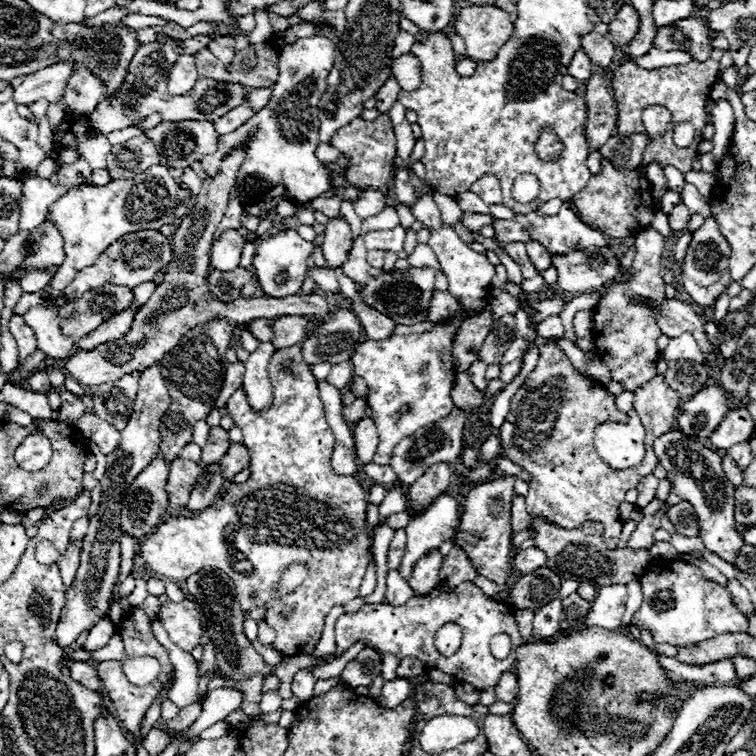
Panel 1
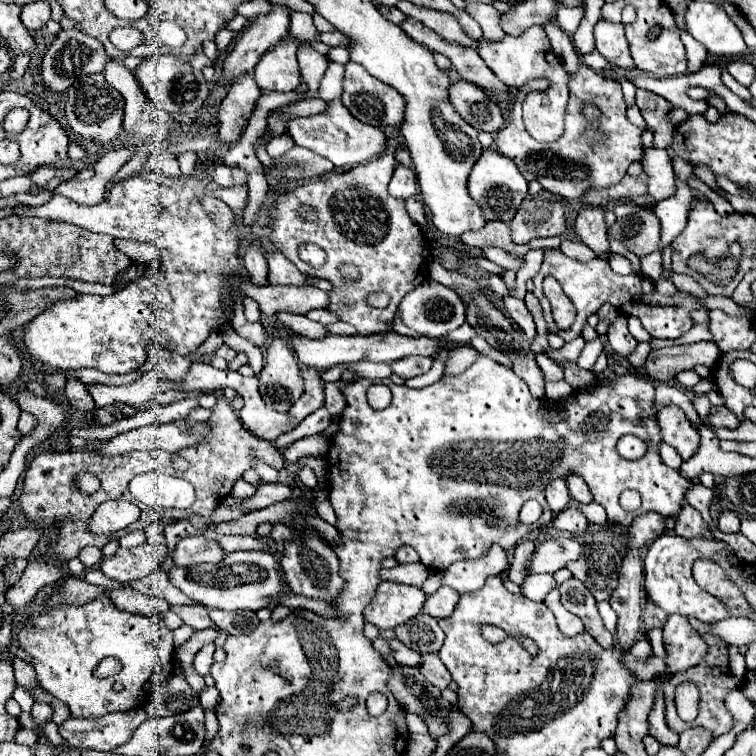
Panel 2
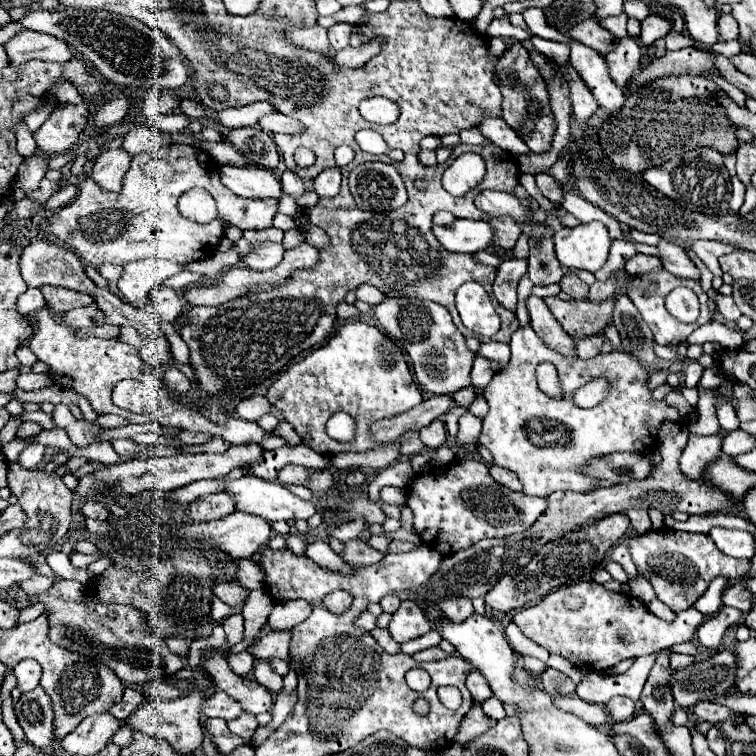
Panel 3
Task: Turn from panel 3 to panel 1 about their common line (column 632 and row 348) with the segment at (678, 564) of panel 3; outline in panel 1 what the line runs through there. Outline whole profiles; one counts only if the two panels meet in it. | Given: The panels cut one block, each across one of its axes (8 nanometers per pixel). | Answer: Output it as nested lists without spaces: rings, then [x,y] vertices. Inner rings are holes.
[[[548,338],[538,350],[540,360],[522,388],[512,396],[510,412],[500,426],[502,450],[506,458],[532,476],[526,494],[526,508],[532,516],[540,514],[562,528],[578,528],[588,520],[602,522],[602,538],[606,546],[614,550],[622,532],[618,506],[624,502],[624,494],[636,488],[636,484],[656,468],[658,458],[652,444],[658,436],[676,428],[674,420],[680,412],[680,396],[668,388],[664,376],[656,376],[640,388],[640,394],[636,396],[636,412],[646,428],[646,458],[644,464],[630,468],[630,472],[612,472],[592,446],[594,428],[600,420],[624,420],[626,414],[616,408],[616,398],[604,388],[604,384],[582,376],[572,368],[568,356],[552,338]]]

